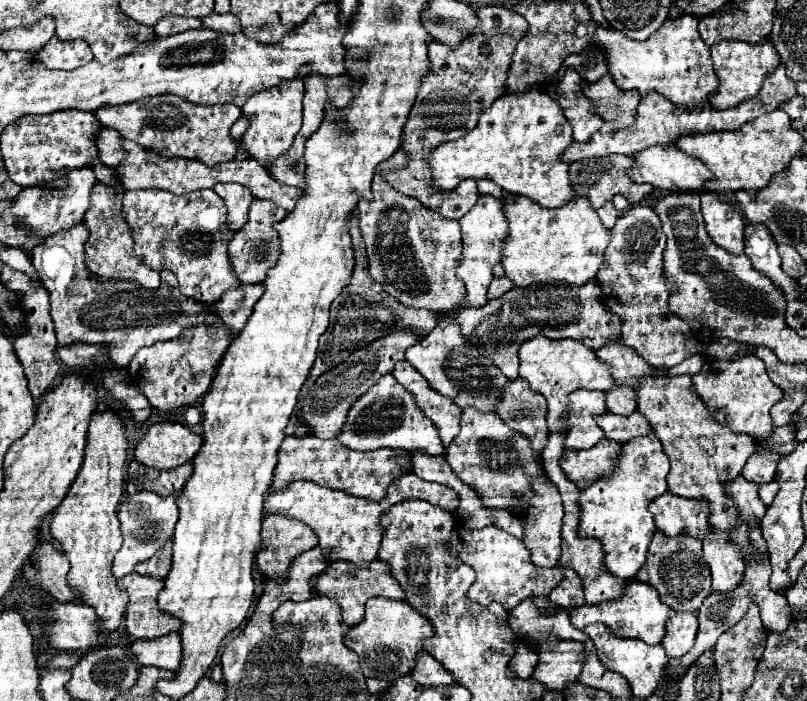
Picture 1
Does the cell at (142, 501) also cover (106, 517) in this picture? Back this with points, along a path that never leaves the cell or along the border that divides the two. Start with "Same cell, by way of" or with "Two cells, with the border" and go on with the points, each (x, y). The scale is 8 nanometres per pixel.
Two cells, with the border (117, 580), (114, 577), (112, 565), (114, 557), (120, 550), (123, 541), (117, 510), (124, 495), (126, 495)

